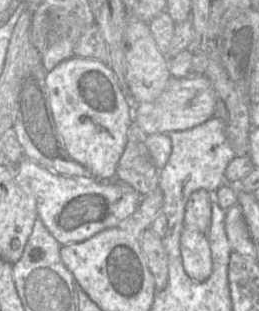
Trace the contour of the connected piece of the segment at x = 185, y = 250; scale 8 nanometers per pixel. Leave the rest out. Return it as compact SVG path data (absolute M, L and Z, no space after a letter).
M184 226L179 248L187 276L196 282L205 281L212 272L212 257L207 237L195 229Z

